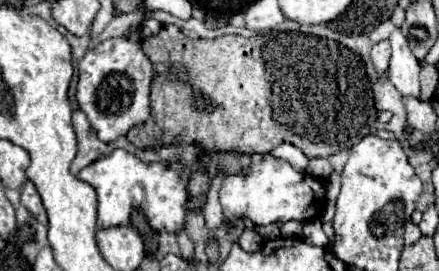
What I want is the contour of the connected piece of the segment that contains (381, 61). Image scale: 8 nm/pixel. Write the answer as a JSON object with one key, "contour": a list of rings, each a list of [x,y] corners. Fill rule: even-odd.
{"contour":[[[384,40],[384,42],[378,42],[374,48],[372,48],[372,60],[374,60],[374,66],[376,70],[382,74],[382,70],[388,68],[388,62],[390,62],[390,44]]]}

